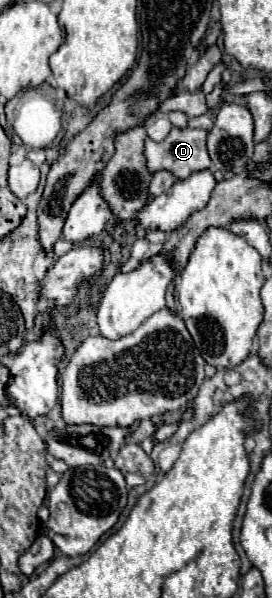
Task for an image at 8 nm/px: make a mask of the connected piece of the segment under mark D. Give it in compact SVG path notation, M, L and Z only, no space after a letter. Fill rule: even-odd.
M172 128L162 142L146 140L148 170L170 170L180 180L198 170L208 170L212 162L206 150L206 134L206 130Z

